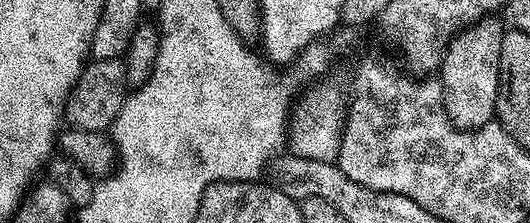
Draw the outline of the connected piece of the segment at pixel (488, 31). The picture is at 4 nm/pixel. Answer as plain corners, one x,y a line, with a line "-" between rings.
487,19
462,32
443,53
437,75
443,84
443,111
453,127
475,131
495,119
504,24

